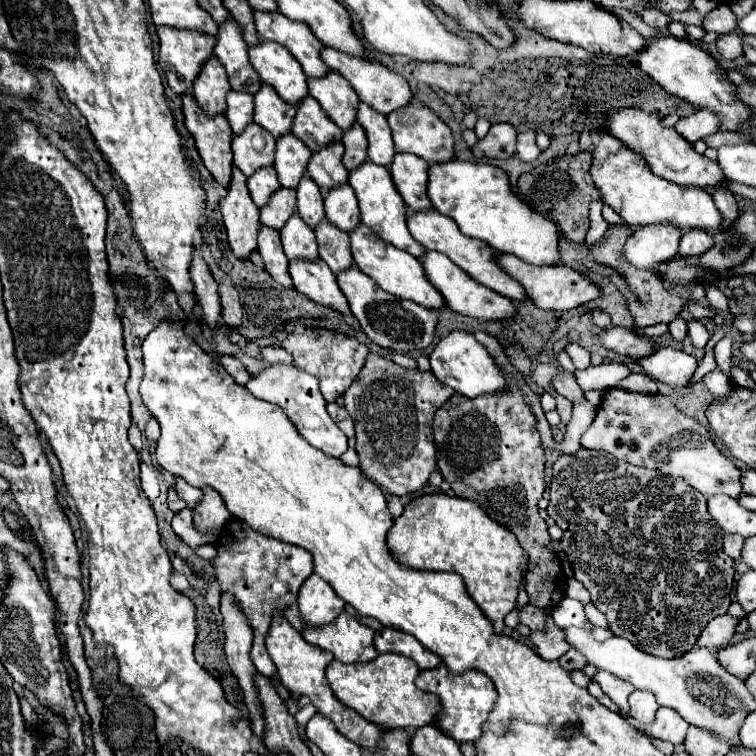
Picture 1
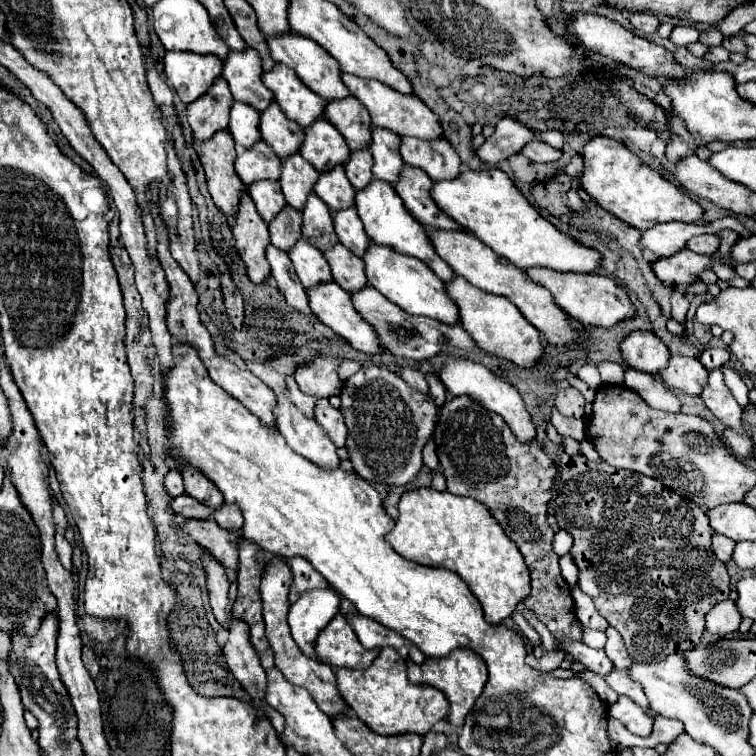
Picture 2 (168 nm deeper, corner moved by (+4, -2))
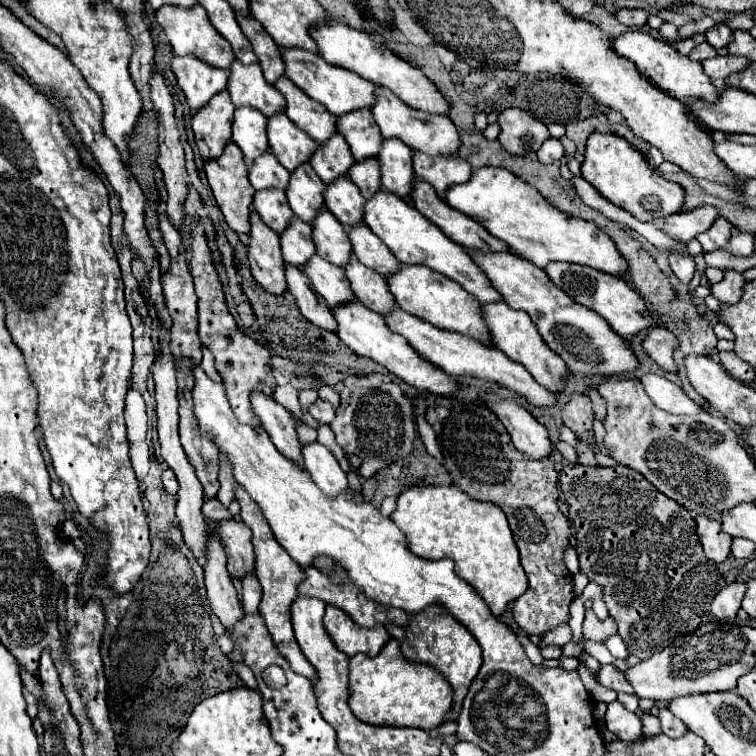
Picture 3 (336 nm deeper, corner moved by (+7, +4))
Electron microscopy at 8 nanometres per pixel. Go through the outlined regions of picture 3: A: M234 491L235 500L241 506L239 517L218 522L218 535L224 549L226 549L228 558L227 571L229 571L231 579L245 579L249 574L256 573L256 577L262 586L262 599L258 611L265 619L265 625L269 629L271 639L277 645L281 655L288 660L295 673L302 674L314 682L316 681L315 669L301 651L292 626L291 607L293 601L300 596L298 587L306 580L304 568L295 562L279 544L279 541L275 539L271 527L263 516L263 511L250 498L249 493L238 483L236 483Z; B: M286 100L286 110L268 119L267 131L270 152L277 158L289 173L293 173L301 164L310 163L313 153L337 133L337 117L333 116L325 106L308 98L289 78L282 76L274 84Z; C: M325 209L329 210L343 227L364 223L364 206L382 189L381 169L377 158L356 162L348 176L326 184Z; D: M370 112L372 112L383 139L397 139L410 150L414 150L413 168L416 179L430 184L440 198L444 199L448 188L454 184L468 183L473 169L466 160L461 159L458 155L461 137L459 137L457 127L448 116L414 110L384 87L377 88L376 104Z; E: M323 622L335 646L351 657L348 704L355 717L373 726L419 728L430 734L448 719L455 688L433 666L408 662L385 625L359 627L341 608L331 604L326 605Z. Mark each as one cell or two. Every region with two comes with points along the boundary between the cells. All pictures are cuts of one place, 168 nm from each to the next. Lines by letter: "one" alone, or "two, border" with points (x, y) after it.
A: two, border (238, 519), (251, 531), (256, 572)
B: two, border (284, 112), (301, 128), (319, 145)
C: two, border (347, 177), (358, 187), (365, 201)
D: two, border (414, 151), (421, 151), (432, 156), (457, 155)
E: two, border (390, 637), (373, 657), (359, 653), (351, 657)

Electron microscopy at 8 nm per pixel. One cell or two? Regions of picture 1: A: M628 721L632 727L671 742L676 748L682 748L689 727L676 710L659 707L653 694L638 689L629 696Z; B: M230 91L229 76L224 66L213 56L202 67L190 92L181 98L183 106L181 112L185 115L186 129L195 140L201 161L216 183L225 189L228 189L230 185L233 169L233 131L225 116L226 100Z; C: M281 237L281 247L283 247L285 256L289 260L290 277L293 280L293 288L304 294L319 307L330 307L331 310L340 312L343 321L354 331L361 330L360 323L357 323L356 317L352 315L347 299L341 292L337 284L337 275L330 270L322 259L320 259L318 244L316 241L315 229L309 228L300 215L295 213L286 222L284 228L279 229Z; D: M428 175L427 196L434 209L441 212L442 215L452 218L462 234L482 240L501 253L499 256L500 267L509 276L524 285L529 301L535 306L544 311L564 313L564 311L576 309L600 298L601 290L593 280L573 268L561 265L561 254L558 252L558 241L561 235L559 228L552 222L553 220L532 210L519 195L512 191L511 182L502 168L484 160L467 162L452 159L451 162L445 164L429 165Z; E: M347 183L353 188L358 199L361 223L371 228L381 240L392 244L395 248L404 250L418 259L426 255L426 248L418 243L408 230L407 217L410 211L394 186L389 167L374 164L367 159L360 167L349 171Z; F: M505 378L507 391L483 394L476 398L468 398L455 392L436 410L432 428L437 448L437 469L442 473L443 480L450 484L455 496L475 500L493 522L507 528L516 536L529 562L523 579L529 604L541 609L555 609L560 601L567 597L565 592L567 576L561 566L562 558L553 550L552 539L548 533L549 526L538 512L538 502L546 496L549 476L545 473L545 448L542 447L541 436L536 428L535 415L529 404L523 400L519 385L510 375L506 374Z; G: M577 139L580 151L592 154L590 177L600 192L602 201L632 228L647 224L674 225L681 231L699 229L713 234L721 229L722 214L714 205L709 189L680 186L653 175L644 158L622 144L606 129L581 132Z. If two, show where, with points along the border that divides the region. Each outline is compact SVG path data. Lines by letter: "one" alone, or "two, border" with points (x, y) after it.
A: two, border (659, 707), (655, 711), (654, 719), (648, 723), (641, 722), (630, 716), (628, 717)
B: two, border (189, 92), (197, 105), (207, 115), (224, 114)
C: two, border (320, 259), (304, 260), (289, 261)
D: two, border (501, 254), (512, 253), (527, 263), (532, 264), (560, 265)
E: one
F: one
G: one

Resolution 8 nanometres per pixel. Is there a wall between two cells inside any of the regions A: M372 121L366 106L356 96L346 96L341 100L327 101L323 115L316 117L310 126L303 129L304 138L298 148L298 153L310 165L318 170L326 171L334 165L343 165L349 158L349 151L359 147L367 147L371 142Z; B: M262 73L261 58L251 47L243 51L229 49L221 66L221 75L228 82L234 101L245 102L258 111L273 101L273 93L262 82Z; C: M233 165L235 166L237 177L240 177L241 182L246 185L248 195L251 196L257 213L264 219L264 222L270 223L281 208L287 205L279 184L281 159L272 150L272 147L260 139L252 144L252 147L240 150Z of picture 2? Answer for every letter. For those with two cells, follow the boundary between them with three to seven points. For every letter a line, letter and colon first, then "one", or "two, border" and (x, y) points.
A: two, border (322, 116), (338, 130), (350, 150)
B: one
C: two, border (278, 180), (260, 179), (246, 186)

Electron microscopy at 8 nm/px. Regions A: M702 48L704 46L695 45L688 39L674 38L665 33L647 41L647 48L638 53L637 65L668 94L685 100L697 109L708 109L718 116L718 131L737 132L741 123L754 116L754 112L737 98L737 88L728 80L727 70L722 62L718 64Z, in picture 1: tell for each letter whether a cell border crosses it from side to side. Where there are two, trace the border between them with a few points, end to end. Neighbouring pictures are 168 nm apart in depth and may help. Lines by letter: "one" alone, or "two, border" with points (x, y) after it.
A: one

